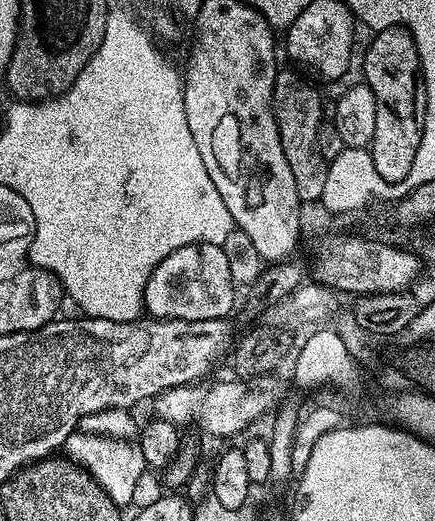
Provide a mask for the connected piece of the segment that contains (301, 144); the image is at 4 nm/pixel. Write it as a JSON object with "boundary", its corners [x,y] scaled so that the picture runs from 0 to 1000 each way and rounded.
{"boundary":[[[639,134],[632,148],[628,223],[641,248],[641,271],[651,278],[651,301],[660,301],[660,319],[678,340],[678,363],[694,392],[726,392],[743,370],[743,353],[752,349],[756,322],[756,313],[738,299],[738,282],[729,276],[729,257],[738,251],[738,182],[708,159],[708,150],[694,148],[680,134],[667,134]]]}

